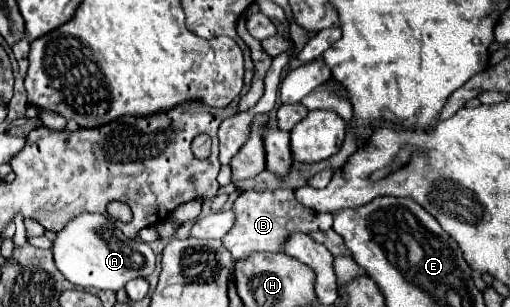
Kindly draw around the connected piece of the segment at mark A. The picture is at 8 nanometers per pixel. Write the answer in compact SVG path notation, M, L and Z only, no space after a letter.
M81 213L57 233L57 239L53 241L53 259L57 269L73 285L111 291L123 289L131 279L147 279L155 271L153 249L143 241L139 243L139 239L125 237L121 229L113 225L113 221L107 221L105 215L97 213Z

